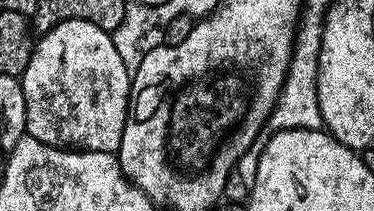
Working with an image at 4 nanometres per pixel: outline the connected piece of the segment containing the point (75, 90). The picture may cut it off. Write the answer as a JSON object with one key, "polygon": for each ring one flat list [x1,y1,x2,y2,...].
{"polygon":[[67,19,57,22,35,45,29,65,21,76,25,93,27,135,46,146,85,151,118,152,121,133,127,124,127,104,131,101,132,72,125,69,112,32,89,21]]}

